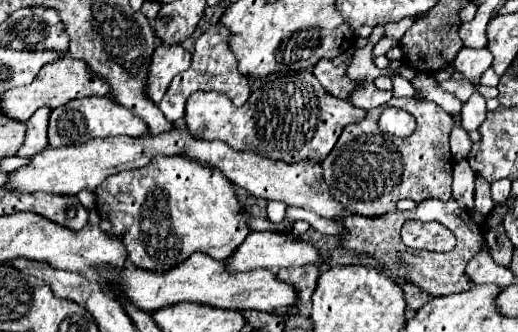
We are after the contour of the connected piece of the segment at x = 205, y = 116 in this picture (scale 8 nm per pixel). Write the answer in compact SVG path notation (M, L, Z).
M310 72L280 76L254 90L242 108L236 108L228 96L218 92L196 92L186 102L186 128L200 140L222 140L234 150L258 152L272 160L284 162L322 162L346 124L366 116L366 110L352 106L348 100L328 94L318 78Z

